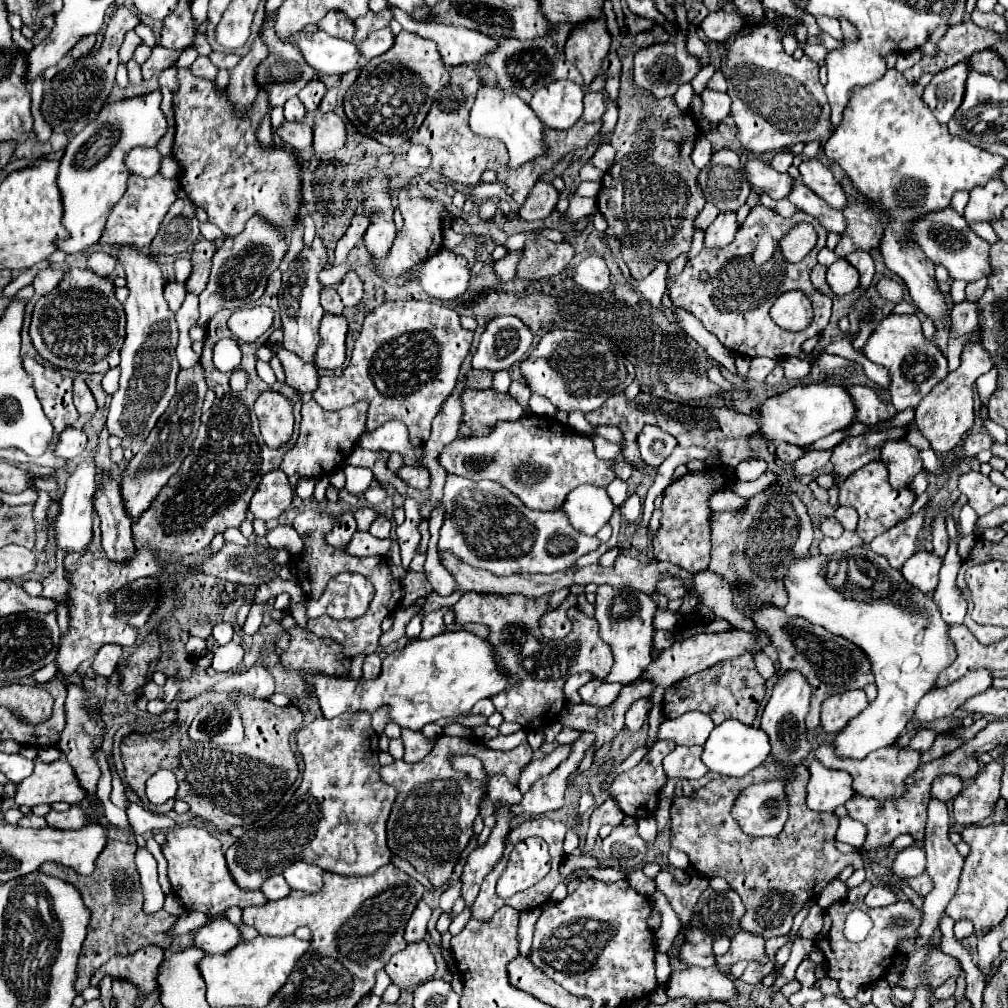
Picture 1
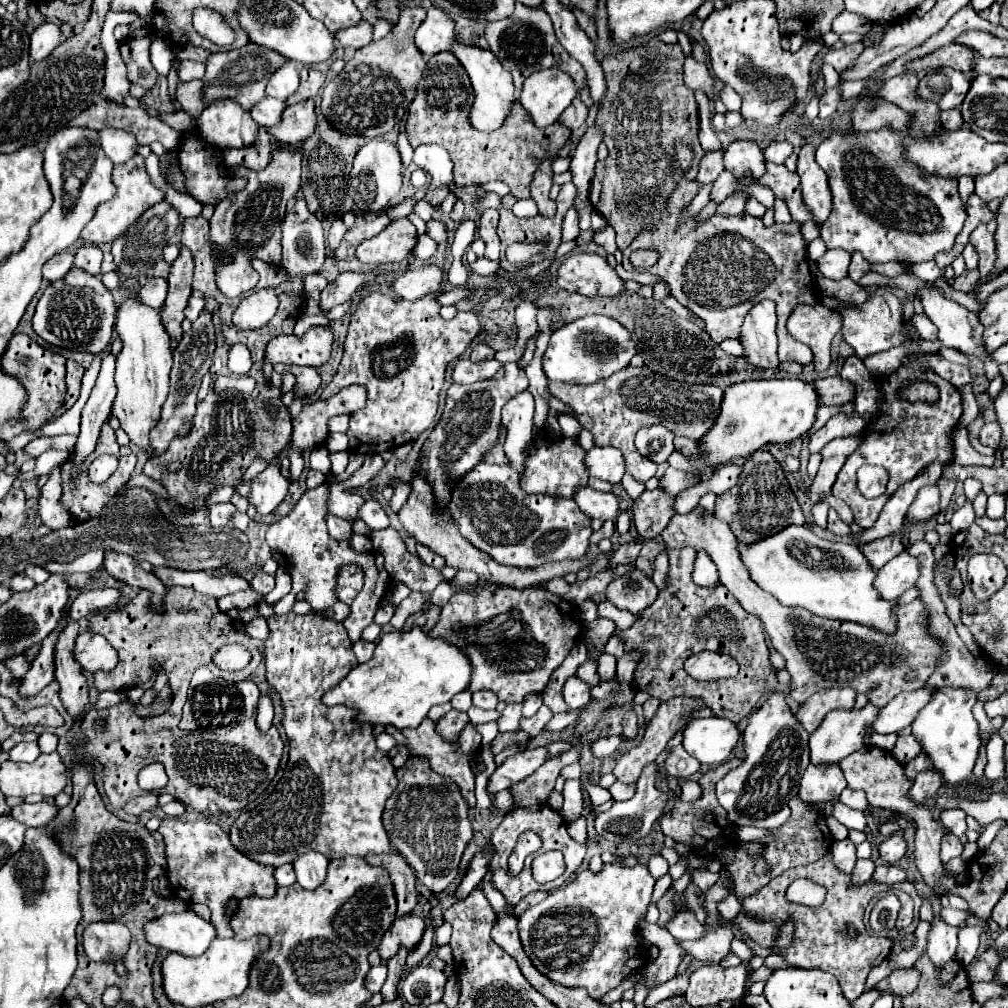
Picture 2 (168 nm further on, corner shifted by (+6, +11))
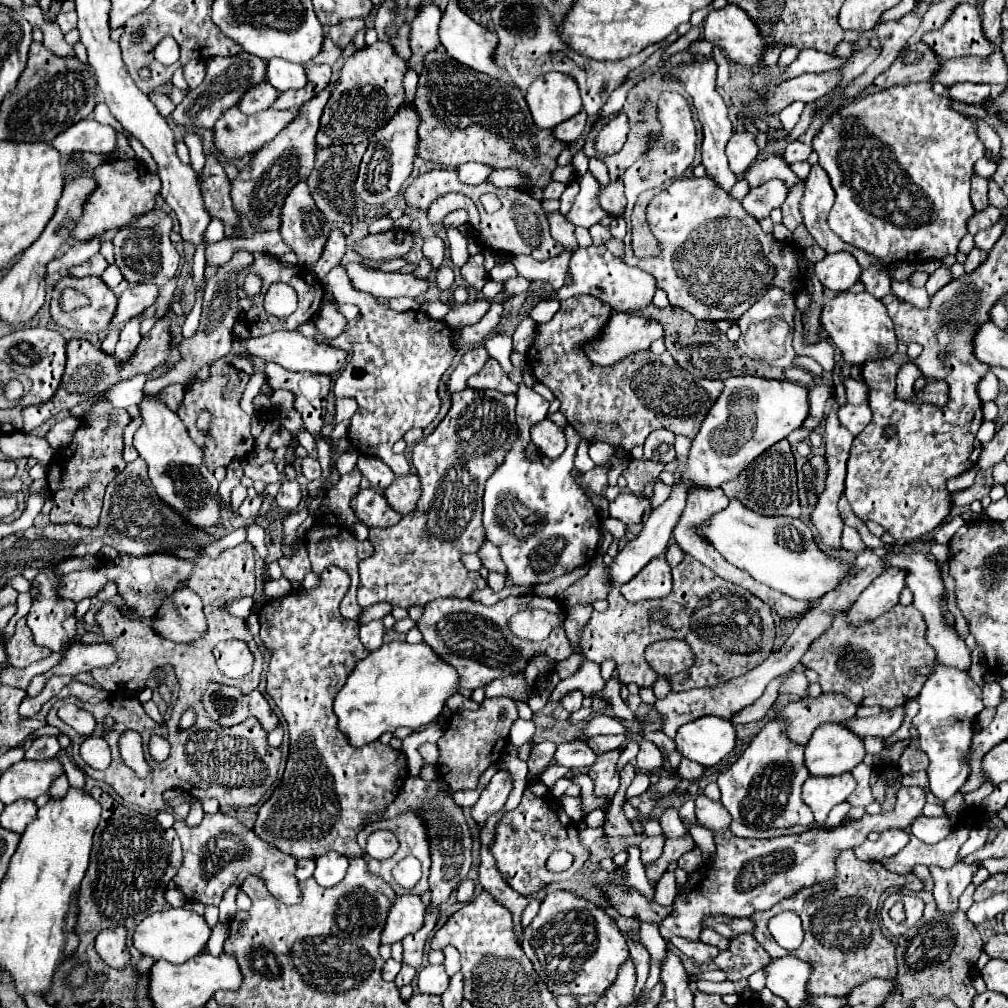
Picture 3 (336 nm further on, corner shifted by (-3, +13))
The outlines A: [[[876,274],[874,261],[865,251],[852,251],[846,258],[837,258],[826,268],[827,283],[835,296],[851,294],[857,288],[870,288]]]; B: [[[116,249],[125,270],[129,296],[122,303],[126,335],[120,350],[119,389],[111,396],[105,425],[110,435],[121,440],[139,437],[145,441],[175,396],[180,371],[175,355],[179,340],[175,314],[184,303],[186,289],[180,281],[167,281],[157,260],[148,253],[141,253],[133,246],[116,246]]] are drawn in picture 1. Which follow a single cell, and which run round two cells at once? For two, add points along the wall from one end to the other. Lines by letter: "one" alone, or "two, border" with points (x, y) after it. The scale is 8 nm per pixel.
A: two, border (846, 257), (846, 260), (859, 276), (858, 285), (860, 287)
B: two, border (167, 281), (163, 285), (163, 297), (168, 308), (174, 314)

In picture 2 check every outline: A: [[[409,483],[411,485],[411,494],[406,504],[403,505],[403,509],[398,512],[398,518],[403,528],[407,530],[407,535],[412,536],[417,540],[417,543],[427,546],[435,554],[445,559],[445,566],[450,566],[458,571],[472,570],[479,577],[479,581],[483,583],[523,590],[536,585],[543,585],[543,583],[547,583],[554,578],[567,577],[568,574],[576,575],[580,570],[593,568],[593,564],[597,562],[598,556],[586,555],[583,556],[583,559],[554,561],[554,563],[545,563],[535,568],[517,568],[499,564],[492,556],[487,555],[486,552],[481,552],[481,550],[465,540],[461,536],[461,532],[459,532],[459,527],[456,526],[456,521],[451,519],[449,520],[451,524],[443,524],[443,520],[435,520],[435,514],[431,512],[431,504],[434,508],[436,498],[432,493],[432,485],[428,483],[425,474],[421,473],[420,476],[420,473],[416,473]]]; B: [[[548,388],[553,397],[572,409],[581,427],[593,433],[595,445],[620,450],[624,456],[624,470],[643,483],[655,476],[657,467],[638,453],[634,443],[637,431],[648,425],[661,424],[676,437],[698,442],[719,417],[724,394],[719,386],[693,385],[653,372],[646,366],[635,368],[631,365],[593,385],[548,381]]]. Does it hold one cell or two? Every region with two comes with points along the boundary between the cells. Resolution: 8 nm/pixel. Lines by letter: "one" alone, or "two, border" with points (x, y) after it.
A: one
B: one

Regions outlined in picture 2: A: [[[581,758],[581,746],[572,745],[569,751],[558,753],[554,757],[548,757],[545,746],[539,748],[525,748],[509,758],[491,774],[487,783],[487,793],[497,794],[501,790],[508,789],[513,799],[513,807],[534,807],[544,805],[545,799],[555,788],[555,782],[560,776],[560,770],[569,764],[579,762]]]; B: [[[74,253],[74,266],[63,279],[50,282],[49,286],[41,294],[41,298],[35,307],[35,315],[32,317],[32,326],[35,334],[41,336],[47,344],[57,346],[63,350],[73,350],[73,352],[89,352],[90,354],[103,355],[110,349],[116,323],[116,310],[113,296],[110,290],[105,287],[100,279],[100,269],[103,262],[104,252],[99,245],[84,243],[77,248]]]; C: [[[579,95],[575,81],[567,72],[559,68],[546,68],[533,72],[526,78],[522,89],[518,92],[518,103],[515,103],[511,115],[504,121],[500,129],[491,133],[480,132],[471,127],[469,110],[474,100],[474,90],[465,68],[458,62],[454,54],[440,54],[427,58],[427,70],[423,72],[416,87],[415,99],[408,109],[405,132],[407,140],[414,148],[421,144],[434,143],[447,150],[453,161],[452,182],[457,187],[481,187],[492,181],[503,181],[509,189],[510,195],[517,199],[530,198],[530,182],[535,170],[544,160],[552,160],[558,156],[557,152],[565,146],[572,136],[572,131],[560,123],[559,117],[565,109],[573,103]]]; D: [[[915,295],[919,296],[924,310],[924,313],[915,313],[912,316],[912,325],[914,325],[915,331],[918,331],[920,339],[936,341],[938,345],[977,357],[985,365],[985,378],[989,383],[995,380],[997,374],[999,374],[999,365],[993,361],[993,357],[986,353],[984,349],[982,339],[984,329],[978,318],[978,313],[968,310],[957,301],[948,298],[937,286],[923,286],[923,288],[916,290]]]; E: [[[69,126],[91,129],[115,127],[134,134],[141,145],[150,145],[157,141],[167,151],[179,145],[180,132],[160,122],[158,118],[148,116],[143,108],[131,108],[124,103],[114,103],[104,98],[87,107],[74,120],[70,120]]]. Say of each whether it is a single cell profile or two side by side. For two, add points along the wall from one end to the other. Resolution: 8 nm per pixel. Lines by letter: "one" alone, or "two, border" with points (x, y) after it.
A: two, border (548, 757), (525, 779), (513, 783), (508, 789)
B: two, border (74, 266), (81, 267), (89, 273), (98, 276)
C: two, border (518, 103), (530, 115), (536, 126), (544, 127), (558, 121)
D: two, border (924, 312), (937, 330), (937, 341)
E: one

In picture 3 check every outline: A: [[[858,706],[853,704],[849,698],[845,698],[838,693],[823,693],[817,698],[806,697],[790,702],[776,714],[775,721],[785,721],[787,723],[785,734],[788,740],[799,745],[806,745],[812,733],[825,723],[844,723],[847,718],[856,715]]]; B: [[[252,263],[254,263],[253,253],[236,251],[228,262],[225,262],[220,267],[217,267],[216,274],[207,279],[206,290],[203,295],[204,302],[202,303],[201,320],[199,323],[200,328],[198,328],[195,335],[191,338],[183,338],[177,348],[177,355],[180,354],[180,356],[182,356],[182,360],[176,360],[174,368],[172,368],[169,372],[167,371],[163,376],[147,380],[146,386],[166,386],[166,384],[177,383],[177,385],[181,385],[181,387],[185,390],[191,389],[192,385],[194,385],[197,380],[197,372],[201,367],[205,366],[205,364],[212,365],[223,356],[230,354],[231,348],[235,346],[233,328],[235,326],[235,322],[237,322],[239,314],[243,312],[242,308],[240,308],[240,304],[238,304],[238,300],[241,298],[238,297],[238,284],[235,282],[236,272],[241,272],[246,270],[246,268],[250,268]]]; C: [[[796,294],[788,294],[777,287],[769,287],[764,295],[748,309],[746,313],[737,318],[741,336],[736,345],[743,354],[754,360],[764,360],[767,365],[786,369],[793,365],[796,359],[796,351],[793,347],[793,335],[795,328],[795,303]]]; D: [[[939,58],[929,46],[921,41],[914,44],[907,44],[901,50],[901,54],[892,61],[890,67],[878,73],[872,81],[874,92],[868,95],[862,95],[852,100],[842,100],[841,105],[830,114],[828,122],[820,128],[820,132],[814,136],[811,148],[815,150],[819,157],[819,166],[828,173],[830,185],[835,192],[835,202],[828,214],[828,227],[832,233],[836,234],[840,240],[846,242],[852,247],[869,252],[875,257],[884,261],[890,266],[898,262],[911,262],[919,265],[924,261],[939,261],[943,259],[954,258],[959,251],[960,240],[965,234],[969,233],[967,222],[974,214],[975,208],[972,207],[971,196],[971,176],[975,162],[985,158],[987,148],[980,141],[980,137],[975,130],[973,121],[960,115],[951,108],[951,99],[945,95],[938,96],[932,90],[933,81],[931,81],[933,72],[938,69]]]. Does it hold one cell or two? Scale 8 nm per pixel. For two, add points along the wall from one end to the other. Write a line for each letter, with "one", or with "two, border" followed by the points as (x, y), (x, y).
A: one
B: one
C: one
D: two, border (930, 81), (924, 80), (905, 85), (896, 84), (885, 89), (874, 90)

